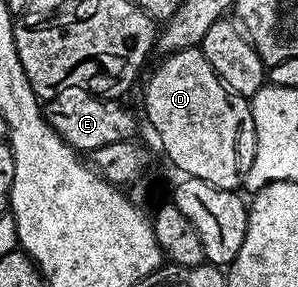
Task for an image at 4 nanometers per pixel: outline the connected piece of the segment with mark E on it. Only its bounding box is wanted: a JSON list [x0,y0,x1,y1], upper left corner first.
[44,87,138,151]

